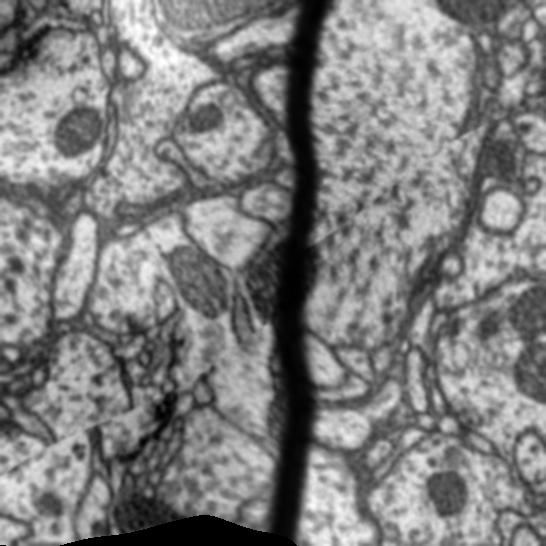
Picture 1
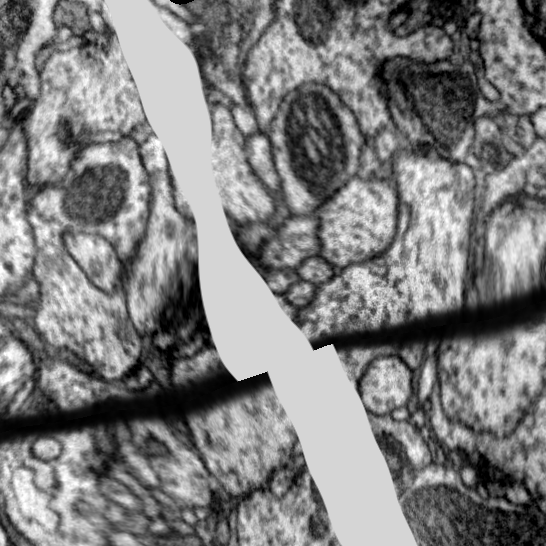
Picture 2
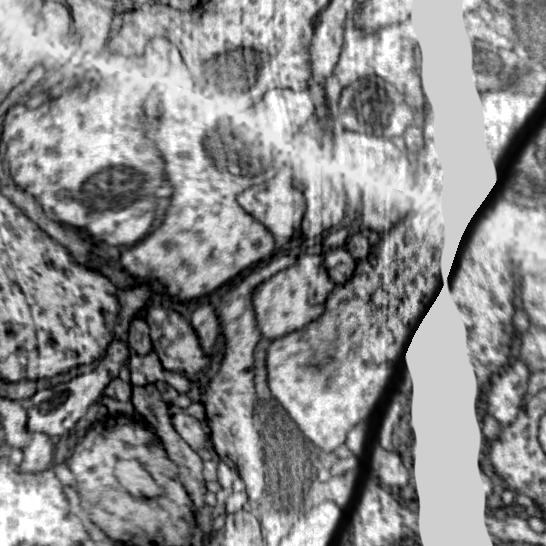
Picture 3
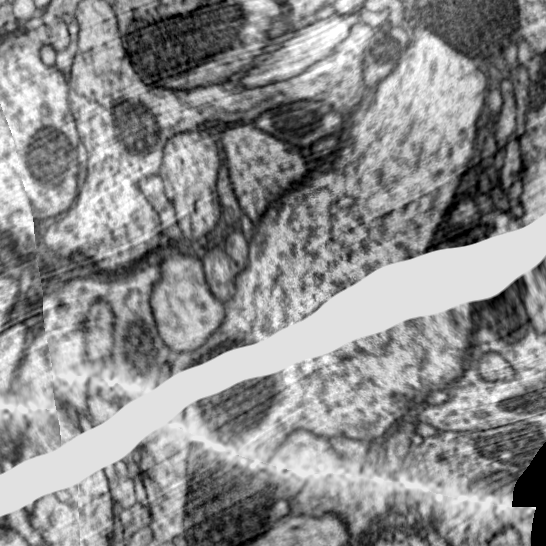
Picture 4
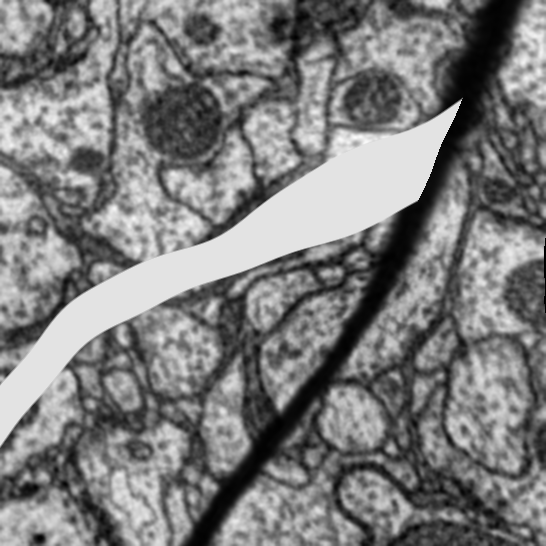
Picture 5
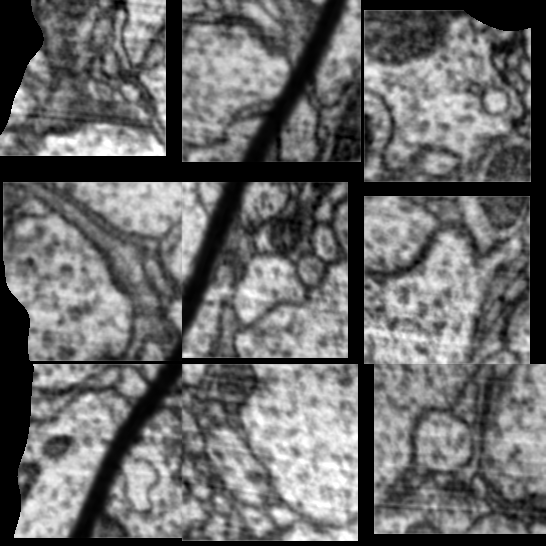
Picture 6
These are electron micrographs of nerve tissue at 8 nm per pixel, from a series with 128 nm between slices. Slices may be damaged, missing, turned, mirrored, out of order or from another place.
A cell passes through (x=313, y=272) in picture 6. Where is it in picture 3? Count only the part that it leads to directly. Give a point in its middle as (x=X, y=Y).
(x=339, y=263)

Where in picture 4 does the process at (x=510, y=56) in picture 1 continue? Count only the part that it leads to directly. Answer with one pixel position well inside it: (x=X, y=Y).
(x=505, y=129)

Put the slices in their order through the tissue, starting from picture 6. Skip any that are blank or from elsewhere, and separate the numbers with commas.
6, 2, 5, 3, 4, 1

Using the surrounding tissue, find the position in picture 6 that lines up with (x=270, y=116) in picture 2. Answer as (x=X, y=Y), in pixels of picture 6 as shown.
(x=333, y=84)

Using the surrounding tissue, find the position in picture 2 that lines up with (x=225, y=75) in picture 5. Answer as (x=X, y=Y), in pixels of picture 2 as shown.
(x=135, y=135)

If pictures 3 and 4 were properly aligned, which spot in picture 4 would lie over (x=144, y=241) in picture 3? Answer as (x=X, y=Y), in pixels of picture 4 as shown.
(x=63, y=216)

